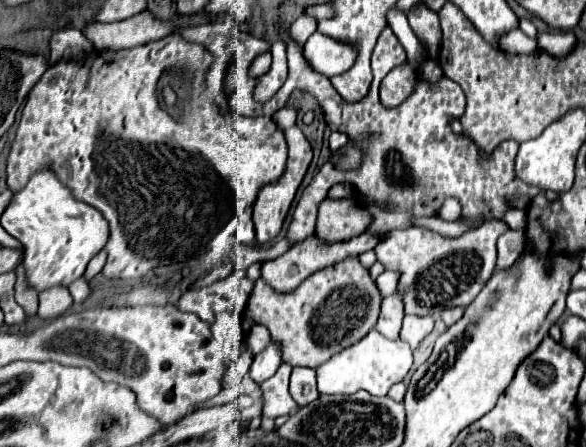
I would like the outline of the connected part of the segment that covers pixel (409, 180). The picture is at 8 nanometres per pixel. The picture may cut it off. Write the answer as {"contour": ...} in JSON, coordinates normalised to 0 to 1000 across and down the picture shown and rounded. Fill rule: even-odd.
{"contour":[[[654,63],[643,103],[633,125],[633,152],[637,152],[637,183],[623,219],[609,228],[589,228],[565,192],[561,174],[538,161],[517,130],[514,103],[493,89],[490,98],[490,130],[493,130],[493,174],[480,192],[480,201],[452,228],[435,228],[428,219],[432,201],[432,179],[425,179],[415,197],[404,197],[391,233],[398,251],[415,255],[415,260],[445,260],[449,251],[456,260],[466,260],[476,242],[490,233],[490,219],[500,210],[500,201],[517,201],[527,206],[544,237],[551,242],[555,273],[565,282],[565,291],[592,295],[599,313],[616,309],[626,295],[637,295],[640,309],[626,322],[623,331],[623,362],[613,380],[602,385],[575,385],[575,380],[544,380],[544,389],[534,398],[534,407],[520,421],[503,479],[500,497],[493,506],[490,532],[507,546],[517,532],[524,532],[534,510],[538,510],[538,488],[541,488],[541,465],[544,456],[558,443],[558,425],[575,412],[575,407],[592,407],[602,412],[609,434],[616,443],[626,443],[637,452],[626,470],[637,483],[626,519],[633,523],[650,523],[664,515],[688,515],[701,510],[708,492],[715,488],[753,488],[749,470],[763,443],[780,443],[787,452],[787,488],[797,488],[807,510],[821,506],[831,492],[848,492],[858,488],[862,474],[869,474],[869,443],[875,438],[913,438],[920,421],[899,416],[889,407],[879,385],[875,385],[875,358],[886,336],[886,322],[879,313],[862,313],[855,318],[841,340],[838,353],[824,353],[817,331],[807,322],[804,309],[783,304],[773,295],[766,268],[783,264],[790,255],[794,237],[794,215],[783,188],[770,183],[763,170],[753,170],[749,183],[732,188],[729,179],[718,179],[715,170],[708,174],[708,197],[695,224],[688,224],[674,242],[657,242],[647,224],[647,188],[660,170],[667,152],[688,148],[695,139],[693,116],[677,81],[671,76],[667,63]],[[568,242],[578,242],[575,255]],[[654,456],[671,456],[671,465],[650,465]]]}

